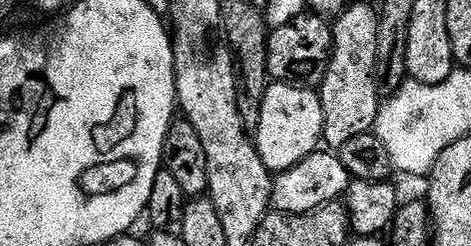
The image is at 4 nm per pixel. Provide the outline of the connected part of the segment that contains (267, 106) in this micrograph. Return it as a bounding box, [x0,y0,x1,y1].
[253,83,324,175]

